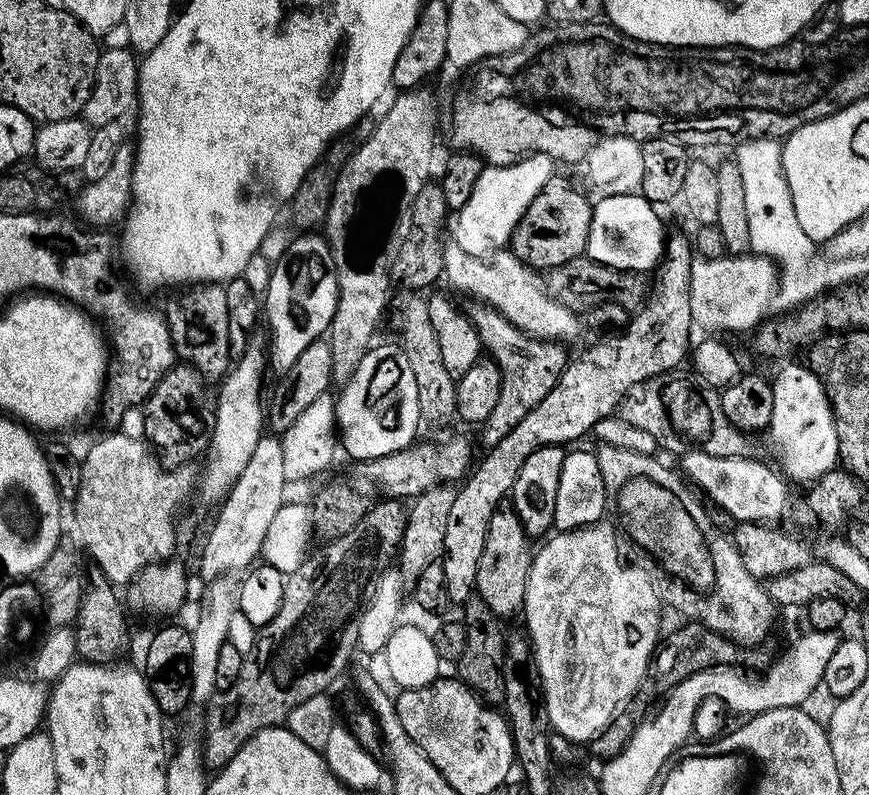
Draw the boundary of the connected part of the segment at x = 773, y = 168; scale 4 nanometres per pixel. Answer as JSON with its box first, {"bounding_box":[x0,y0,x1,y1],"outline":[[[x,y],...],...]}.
{"bounding_box":[734,136,814,269],"outline":[[[760,136],[756,140],[745,140],[734,156],[734,163],[738,170],[742,170],[742,183],[746,189],[746,211],[750,221],[750,249],[759,256],[766,256],[775,262],[781,269],[804,268],[812,260],[814,242],[802,230],[798,223],[798,214],[794,214],[794,202],[790,198],[790,186],[784,177],[784,167],[780,157],[781,141],[776,138]]]}

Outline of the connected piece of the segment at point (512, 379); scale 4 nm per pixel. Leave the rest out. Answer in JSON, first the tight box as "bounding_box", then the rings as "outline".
{"bounding_box":[466,302,570,446],"outline":[[[472,302],[466,308],[466,315],[478,330],[483,351],[496,361],[502,374],[502,390],[498,394],[498,402],[482,428],[485,445],[491,446],[502,442],[502,438],[506,438],[506,434],[510,434],[510,430],[514,430],[514,426],[518,426],[518,422],[522,422],[522,418],[526,418],[526,414],[530,414],[530,410],[534,410],[534,406],[538,406],[538,402],[542,402],[542,398],[554,390],[570,356],[560,349],[559,343],[528,335],[516,328],[498,309],[483,302]]]}

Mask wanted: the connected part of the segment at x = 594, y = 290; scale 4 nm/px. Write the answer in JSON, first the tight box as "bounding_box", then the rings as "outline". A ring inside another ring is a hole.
{"bounding_box":[542,254,650,314],"outline":[[[587,254],[570,258],[570,262],[562,262],[562,266],[547,269],[542,277],[549,295],[577,314],[587,313],[590,305],[607,300],[618,302],[618,306],[623,308],[636,310],[647,300],[650,291],[650,280],[645,273],[618,270],[602,262],[594,262]]]}

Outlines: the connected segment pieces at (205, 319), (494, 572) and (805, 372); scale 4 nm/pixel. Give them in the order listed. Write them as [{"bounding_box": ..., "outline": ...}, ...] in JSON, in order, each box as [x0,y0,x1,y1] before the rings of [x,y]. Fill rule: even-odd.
[{"bounding_box":[166,283,230,382],"outline":[[[223,283],[194,284],[185,287],[166,307],[168,329],[177,357],[192,364],[209,382],[223,381],[230,371],[230,310]]]},{"bounding_box":[474,506,534,618],"outline":[[[501,506],[497,508],[496,513],[490,518],[490,526],[486,528],[486,546],[482,549],[482,558],[478,558],[478,574],[476,575],[476,586],[474,589],[475,595],[482,598],[482,602],[486,602],[486,606],[490,606],[490,610],[494,610],[494,614],[501,618],[507,618],[521,611],[524,607],[524,599],[526,598],[526,582],[530,574],[530,566],[532,565],[532,558],[534,555],[534,544],[530,539],[528,532],[524,529],[524,523],[518,518],[515,508],[511,506]]]},{"bounding_box":[770,362,840,482],"outline":[[[788,362],[780,366],[785,368],[778,369],[776,376],[771,377],[774,390],[774,414],[770,433],[772,432],[773,438],[776,439],[776,448],[780,451],[779,467],[783,475],[789,481],[815,482],[837,467],[840,451],[836,419],[820,379],[803,363],[800,363],[801,365],[792,363],[796,362]]]}]

